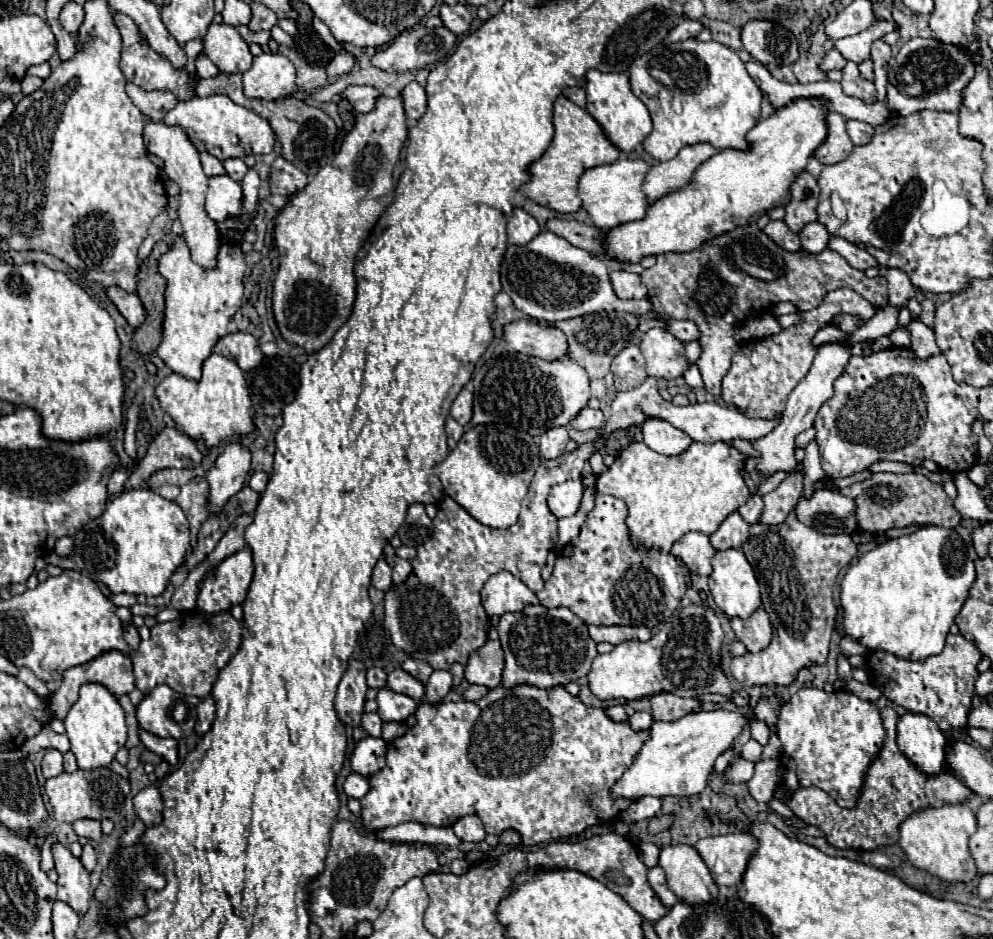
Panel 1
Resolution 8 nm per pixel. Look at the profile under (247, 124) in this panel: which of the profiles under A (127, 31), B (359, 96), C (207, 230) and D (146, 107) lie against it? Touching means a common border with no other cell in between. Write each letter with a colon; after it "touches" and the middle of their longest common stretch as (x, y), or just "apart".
A: touches (187, 100)
B: apart
C: touches (184, 132)
D: touches (169, 110)

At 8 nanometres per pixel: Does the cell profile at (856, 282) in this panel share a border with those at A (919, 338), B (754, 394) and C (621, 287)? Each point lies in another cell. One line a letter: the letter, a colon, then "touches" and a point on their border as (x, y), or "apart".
A: apart
B: touches (841, 288)
C: touches (644, 284)

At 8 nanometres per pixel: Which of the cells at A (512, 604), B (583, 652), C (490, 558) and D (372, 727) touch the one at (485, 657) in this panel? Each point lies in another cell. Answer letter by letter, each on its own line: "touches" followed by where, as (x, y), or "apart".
A: apart
B: touches (503, 660)
C: touches (474, 651)
D: apart

